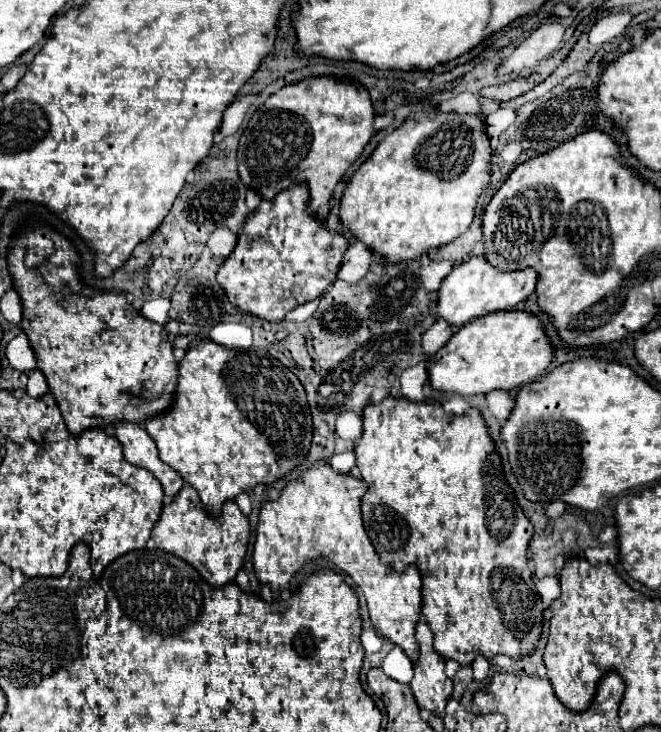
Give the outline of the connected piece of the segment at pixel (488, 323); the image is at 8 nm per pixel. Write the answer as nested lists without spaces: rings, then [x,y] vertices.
[[[498,311],[462,325],[454,337],[428,361],[430,385],[438,391],[458,395],[490,393],[494,389],[514,389],[536,381],[550,369],[554,347],[542,321],[530,311]]]

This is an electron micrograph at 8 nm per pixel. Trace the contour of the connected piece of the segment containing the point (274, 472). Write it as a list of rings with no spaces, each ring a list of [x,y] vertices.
[[[202,339],[196,347],[190,347],[186,351],[184,359],[178,365],[178,389],[174,393],[174,403],[166,409],[166,413],[150,417],[144,423],[144,429],[154,439],[154,443],[158,445],[160,459],[164,463],[168,463],[172,469],[176,469],[182,475],[182,479],[198,491],[198,495],[200,495],[200,499],[206,505],[210,515],[218,515],[224,501],[234,499],[238,493],[246,491],[248,487],[254,487],[258,483],[272,483],[272,481],[284,477],[286,473],[290,473],[296,465],[300,465],[300,461],[308,453],[310,441],[312,441],[312,417],[310,417],[310,409],[308,409],[308,403],[306,403],[304,387],[298,381],[298,377],[288,367],[284,367],[278,359],[274,359],[266,349],[256,349],[256,347],[228,349],[228,347],[222,347],[222,345],[218,345],[218,343],[210,341],[210,339]]]

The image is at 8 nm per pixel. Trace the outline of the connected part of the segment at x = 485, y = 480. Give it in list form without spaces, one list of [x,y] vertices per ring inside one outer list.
[[[386,395],[380,403],[368,403],[364,407],[364,431],[360,435],[360,439],[356,439],[354,443],[354,453],[356,453],[356,461],[362,473],[362,479],[368,483],[368,491],[362,497],[362,519],[364,519],[364,527],[368,531],[368,537],[374,543],[376,553],[380,555],[380,559],[388,565],[392,565],[396,571],[402,571],[404,565],[416,565],[420,569],[422,575],[422,615],[426,617],[432,633],[434,633],[434,649],[444,657],[444,659],[456,659],[460,665],[470,665],[474,661],[474,657],[484,655],[484,657],[492,657],[498,653],[506,653],[506,655],[528,655],[534,651],[538,637],[542,633],[542,601],[540,597],[534,593],[534,581],[532,581],[532,573],[528,569],[528,543],[534,535],[534,527],[528,521],[528,517],[524,515],[524,511],[520,509],[514,489],[508,485],[504,471],[502,471],[502,459],[496,453],[496,443],[490,437],[488,425],[482,419],[480,409],[472,407],[462,415],[454,415],[454,413],[446,413],[442,407],[434,407],[428,405],[426,401],[416,403],[410,401],[406,397],[392,397]]]

